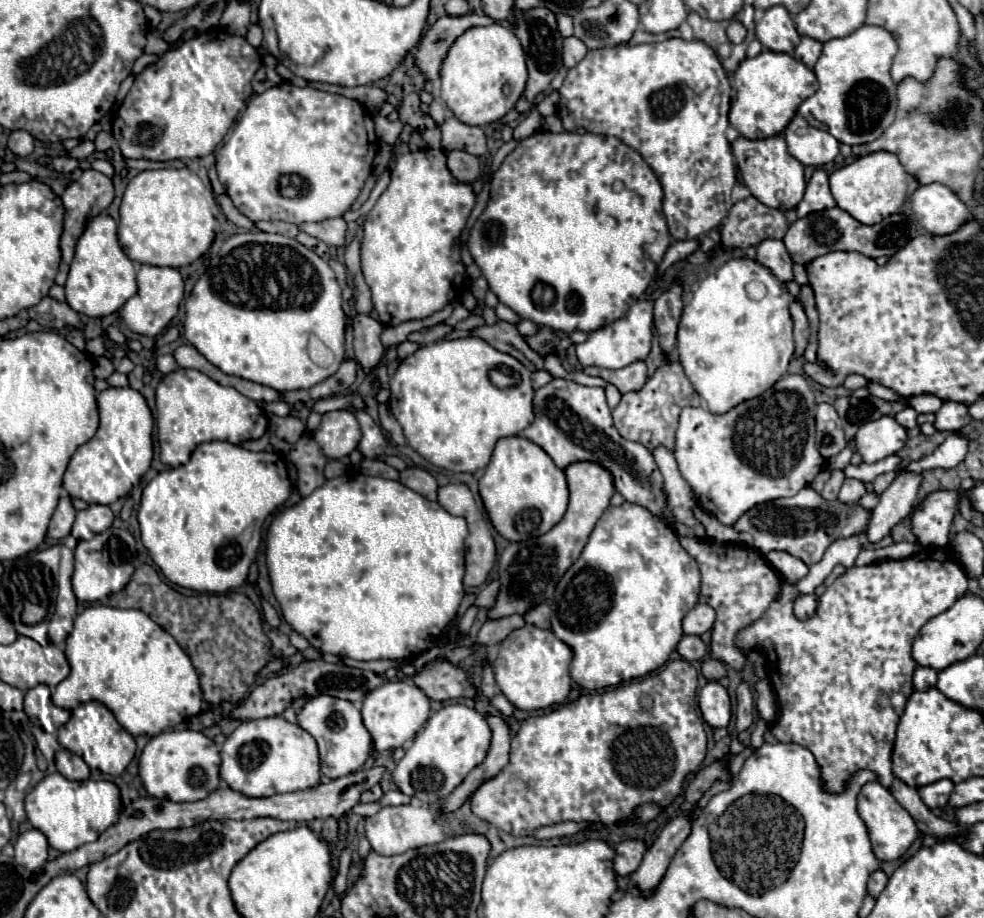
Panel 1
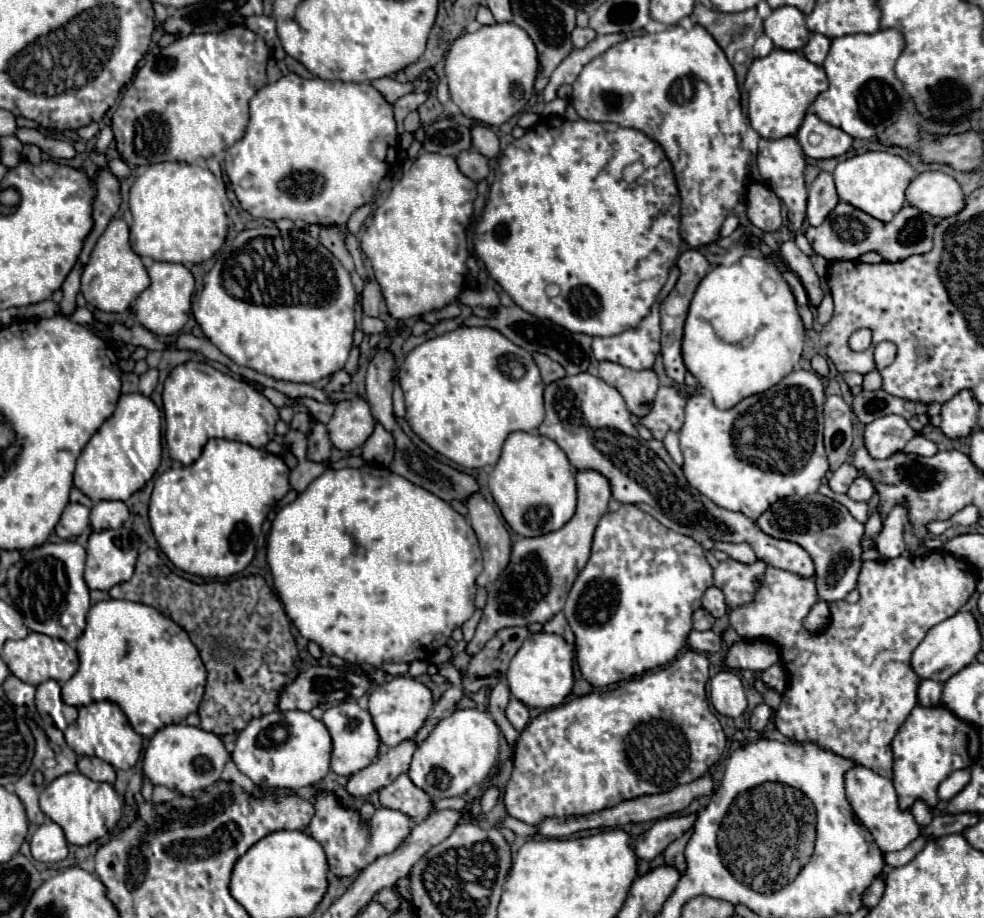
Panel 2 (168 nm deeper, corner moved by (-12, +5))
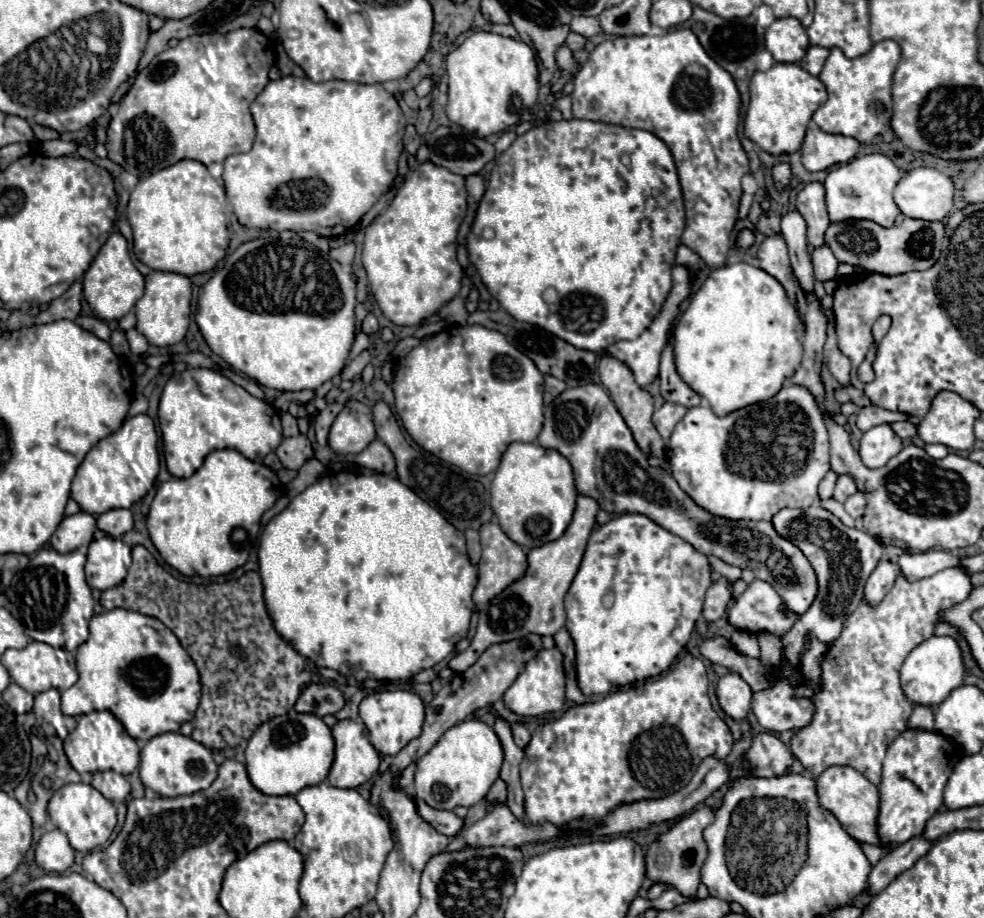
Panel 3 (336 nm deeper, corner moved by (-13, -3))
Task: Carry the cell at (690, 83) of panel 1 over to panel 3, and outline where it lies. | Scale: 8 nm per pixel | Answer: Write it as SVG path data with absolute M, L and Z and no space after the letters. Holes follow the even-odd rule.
M674 29L664 35L612 37L596 45L588 61L574 77L572 113L576 119L592 119L622 127L646 129L660 137L672 151L686 205L686 229L682 243L696 251L710 269L724 267L730 251L730 233L738 219L741 179L748 173L748 157L738 136L740 95L734 79L712 61L690 29Z

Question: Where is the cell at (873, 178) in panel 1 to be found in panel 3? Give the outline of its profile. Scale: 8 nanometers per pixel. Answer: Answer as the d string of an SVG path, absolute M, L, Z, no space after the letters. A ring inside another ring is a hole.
M882 153L856 157L850 163L832 167L822 183L826 189L826 209L830 221L838 223L846 219L870 219L882 227L892 227L896 215L900 213L892 199L892 191L900 177L902 171Z

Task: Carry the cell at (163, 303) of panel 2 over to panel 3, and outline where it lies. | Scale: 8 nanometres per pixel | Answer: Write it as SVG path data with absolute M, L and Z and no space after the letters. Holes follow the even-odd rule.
M152 271L146 277L146 291L142 299L136 303L136 329L148 339L150 345L168 347L176 345L184 339L188 325L190 325L190 297L192 297L192 283L188 277L178 273L164 273Z

